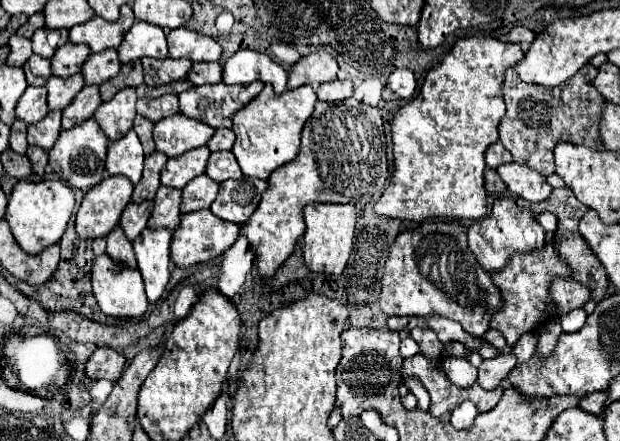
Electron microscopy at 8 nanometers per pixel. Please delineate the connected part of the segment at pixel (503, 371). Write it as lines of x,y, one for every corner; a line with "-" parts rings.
499,355
493,359
483,359
479,365
479,377
477,385
483,389
497,389
501,379
509,375
509,371
515,367
515,357
513,355

